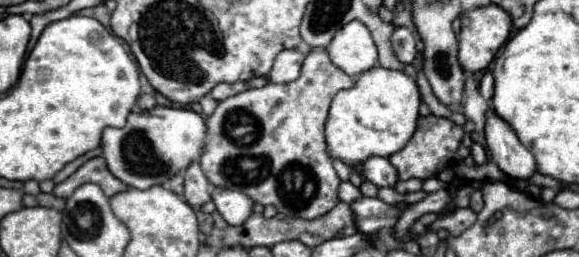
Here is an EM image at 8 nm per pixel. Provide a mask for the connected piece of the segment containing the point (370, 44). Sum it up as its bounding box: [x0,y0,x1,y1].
[328,20,378,76]

